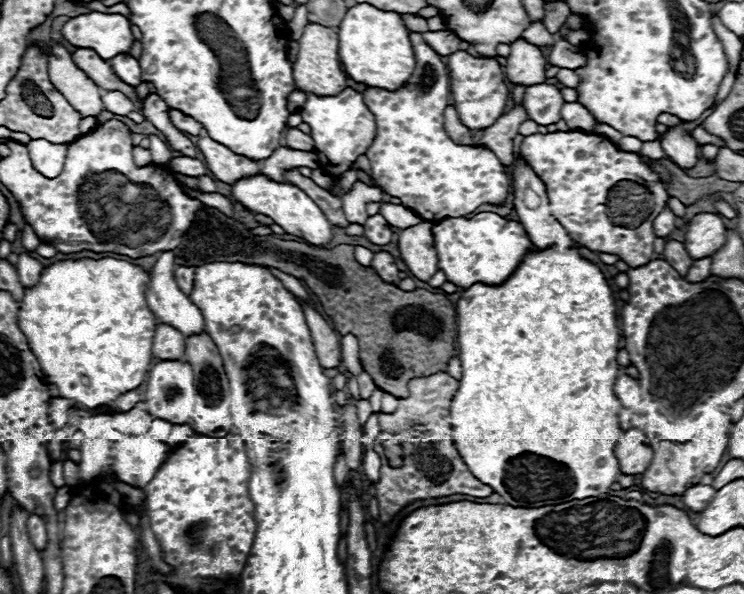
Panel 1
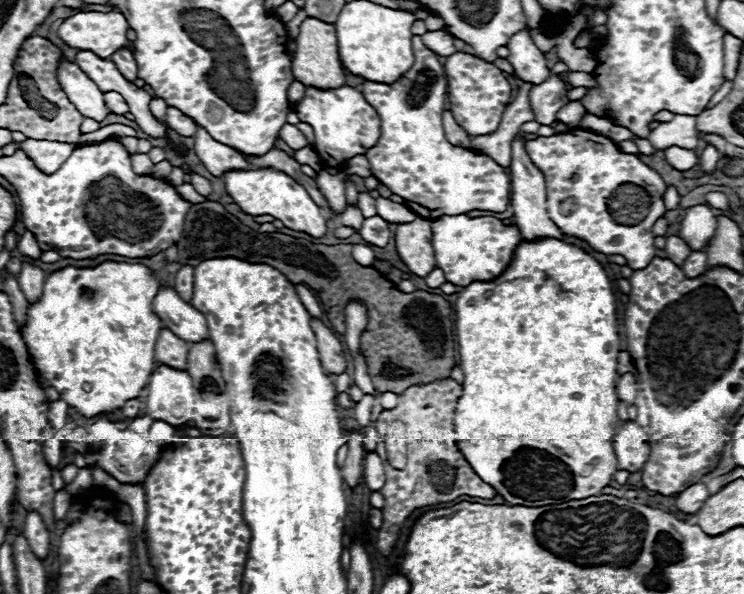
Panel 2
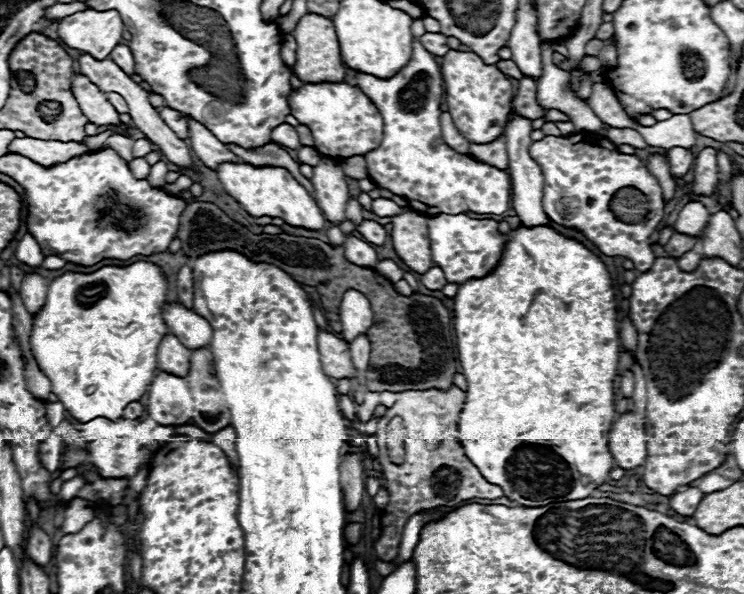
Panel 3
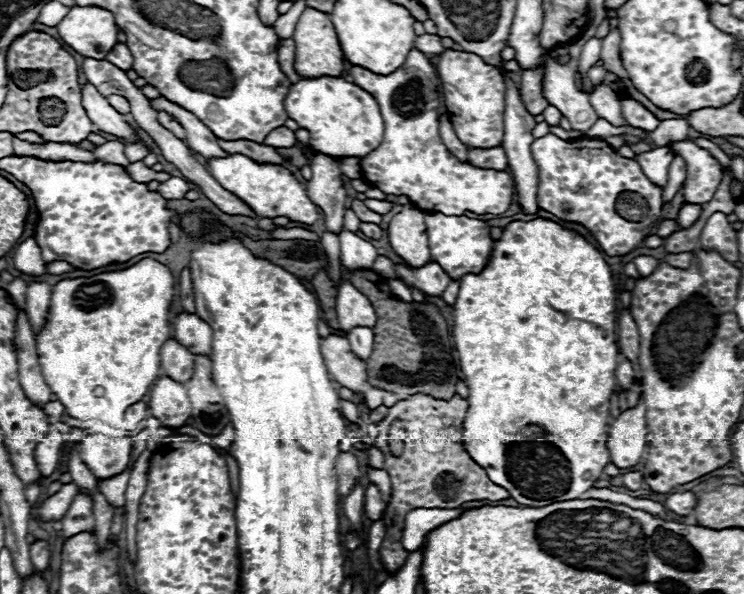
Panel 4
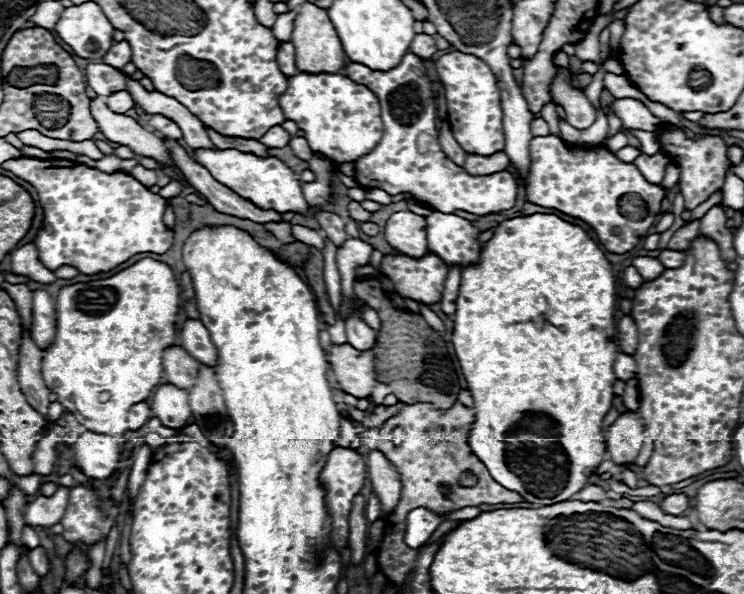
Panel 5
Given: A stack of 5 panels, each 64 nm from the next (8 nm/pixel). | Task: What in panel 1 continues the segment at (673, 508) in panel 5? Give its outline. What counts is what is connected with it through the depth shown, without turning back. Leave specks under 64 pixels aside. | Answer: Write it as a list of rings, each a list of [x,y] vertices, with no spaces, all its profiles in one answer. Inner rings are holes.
[[[698,484],[698,486],[688,488],[682,494],[682,502],[686,504],[686,508],[700,512],[708,506],[708,502],[714,498],[714,494],[716,494],[716,488],[712,488],[710,484]]]

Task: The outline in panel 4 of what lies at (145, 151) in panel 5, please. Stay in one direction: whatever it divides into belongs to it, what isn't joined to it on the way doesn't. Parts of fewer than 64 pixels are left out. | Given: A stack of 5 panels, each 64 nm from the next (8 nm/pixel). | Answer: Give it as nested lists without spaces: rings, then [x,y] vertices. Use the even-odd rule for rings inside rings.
[[[90,82],[82,84],[80,86],[80,92],[82,92],[82,106],[88,114],[88,118],[92,120],[92,124],[98,128],[98,130],[104,130],[104,132],[110,132],[126,142],[140,142],[136,138],[136,134],[132,132],[132,128],[128,126],[128,122],[124,122],[122,114],[116,112],[106,96],[102,96]]]

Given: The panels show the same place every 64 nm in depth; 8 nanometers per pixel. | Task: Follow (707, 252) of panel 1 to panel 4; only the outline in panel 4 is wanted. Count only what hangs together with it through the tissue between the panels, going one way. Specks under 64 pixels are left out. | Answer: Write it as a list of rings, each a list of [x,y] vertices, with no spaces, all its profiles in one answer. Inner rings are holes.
[[[684,204],[680,214],[678,214],[678,226],[680,228],[690,228],[702,214],[702,206],[700,204]]]

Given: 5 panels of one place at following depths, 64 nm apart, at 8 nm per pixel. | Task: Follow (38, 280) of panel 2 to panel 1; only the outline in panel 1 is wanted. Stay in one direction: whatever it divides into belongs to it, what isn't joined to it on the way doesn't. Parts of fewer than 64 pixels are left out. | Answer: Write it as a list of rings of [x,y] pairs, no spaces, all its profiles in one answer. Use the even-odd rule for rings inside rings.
[[[22,252],[22,254],[18,254],[16,272],[18,272],[18,278],[20,278],[22,286],[34,286],[38,282],[38,278],[40,278],[42,264],[36,258],[32,258],[30,254]]]

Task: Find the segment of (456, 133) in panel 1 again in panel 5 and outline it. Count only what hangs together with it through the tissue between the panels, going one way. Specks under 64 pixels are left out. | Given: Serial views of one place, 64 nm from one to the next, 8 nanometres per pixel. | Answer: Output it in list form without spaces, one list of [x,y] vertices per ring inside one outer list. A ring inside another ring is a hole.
[[[446,120],[440,122],[440,146],[442,146],[442,150],[444,150],[458,166],[464,164],[466,152],[464,152],[462,146],[456,142],[456,138],[454,138],[454,134],[452,134],[452,130],[450,130],[450,124],[448,124]]]

